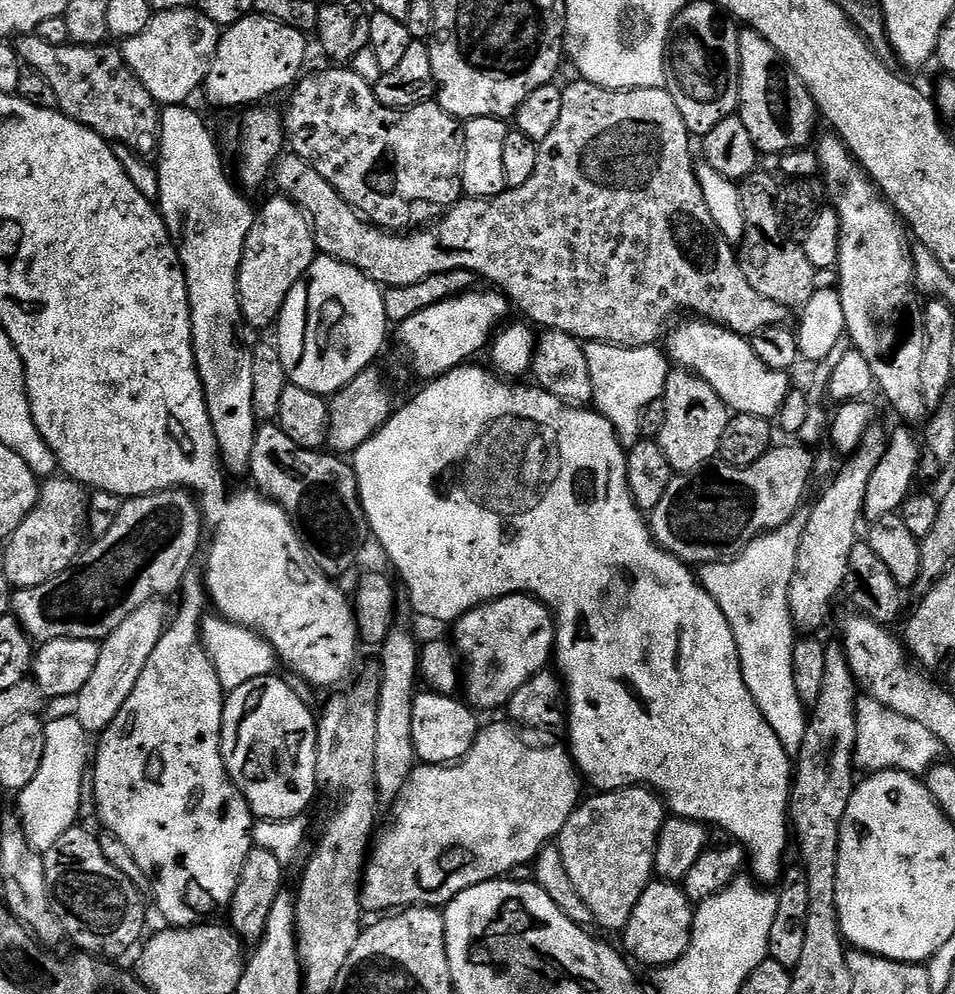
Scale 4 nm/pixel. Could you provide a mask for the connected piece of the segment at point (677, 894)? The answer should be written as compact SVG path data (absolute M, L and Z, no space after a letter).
M653 879L652 883L646 886L646 890L642 890L642 898L638 898L638 906L634 906L630 920L622 929L625 948L623 951L637 965L649 964L648 968L652 970L678 962L678 958L682 958L682 954L686 954L690 946L693 911L694 906L686 898L683 887L679 883Z

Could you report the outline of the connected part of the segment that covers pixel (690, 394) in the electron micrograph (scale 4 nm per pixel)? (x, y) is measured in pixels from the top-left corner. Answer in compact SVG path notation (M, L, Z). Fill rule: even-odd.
M672 370L666 378L662 399L666 406L666 422L660 431L658 443L673 473L692 474L711 465L720 455L722 434L726 431L730 415L730 409L724 405L722 398L714 394L714 386L693 372Z

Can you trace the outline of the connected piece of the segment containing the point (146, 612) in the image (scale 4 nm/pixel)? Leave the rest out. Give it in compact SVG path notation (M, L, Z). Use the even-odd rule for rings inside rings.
M159 599L138 606L118 630L114 630L100 644L98 666L94 666L94 674L90 674L90 682L82 686L82 690L74 697L74 715L89 734L103 734L118 718L118 710L130 698L130 690L138 686L138 678L142 678L142 670L146 670L146 662L150 662L150 654L154 654L154 646L158 646L158 638L162 638L166 627L164 608Z

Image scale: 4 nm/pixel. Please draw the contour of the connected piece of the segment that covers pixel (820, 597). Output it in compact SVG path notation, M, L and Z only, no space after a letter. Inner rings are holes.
M879 426L869 428L855 452L840 468L840 473L828 484L828 489L821 494L807 513L808 521L802 530L802 542L798 546L798 562L794 566L794 578L790 582L790 610L792 623L797 629L816 630L828 620L832 612L832 603L836 595L841 595L846 566L850 566L850 550L858 542L856 531L862 525L866 486L870 486L870 474L878 470L878 462L888 449L889 433Z

